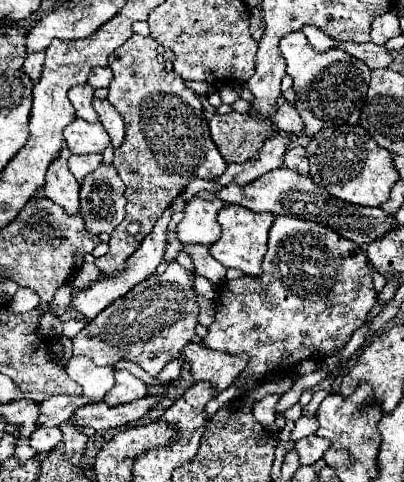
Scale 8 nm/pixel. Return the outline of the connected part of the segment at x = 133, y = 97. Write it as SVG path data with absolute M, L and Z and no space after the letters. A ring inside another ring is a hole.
M134 33L108 57L108 67L114 71L108 101L126 123L126 137L122 147L114 151L112 165L128 191L124 193L126 223L118 225L110 235L108 253L96 259L96 267L106 277L118 277L124 271L128 257L140 247L162 211L172 205L172 199L180 195L192 179L216 179L228 167L210 137L200 95L186 87L182 77L174 71L166 71L164 65L158 63L156 47L158 43L152 35L142 37ZM132 221L140 221L138 235L126 233L126 225Z

